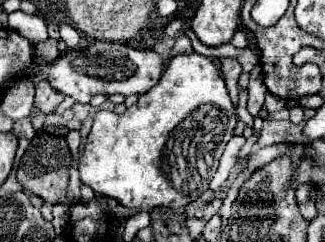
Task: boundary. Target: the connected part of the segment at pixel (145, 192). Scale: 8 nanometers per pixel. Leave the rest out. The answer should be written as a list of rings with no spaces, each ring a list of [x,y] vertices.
[[[195,51],[179,53],[167,63],[159,83],[139,95],[137,103],[127,107],[125,113],[99,111],[95,115],[95,123],[77,165],[81,183],[133,211],[151,211],[155,207],[181,209],[207,191],[215,169],[219,167],[221,153],[233,137],[235,123],[235,107],[215,63]]]

